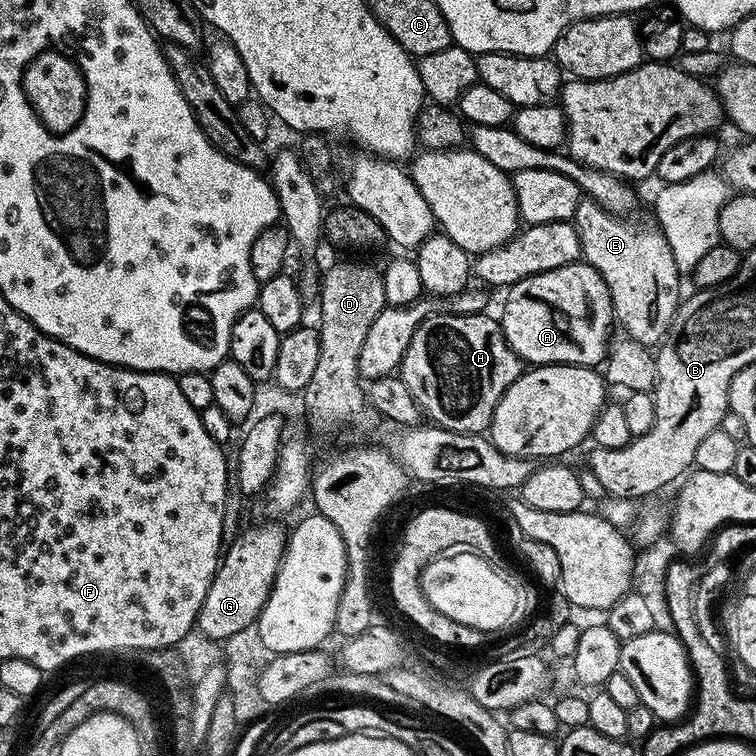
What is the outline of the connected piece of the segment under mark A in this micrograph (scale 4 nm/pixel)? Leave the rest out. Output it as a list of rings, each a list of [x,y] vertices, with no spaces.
[[[577,262],[567,264],[558,270],[546,270],[530,278],[522,278],[507,289],[504,300],[504,313],[499,313],[500,328],[506,342],[520,356],[521,361],[532,366],[541,364],[577,364],[583,368],[596,368],[603,365],[610,341],[613,339],[614,317],[610,290],[594,266]]]

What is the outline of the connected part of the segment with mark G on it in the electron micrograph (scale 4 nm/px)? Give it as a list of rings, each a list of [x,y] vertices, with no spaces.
[[[280,522],[257,524],[260,524],[257,528],[246,529],[232,545],[229,543],[223,549],[221,562],[210,582],[210,590],[206,590],[206,598],[196,616],[195,627],[199,635],[213,642],[224,642],[232,634],[255,625],[276,581],[286,547],[286,528],[284,532],[283,523]]]

